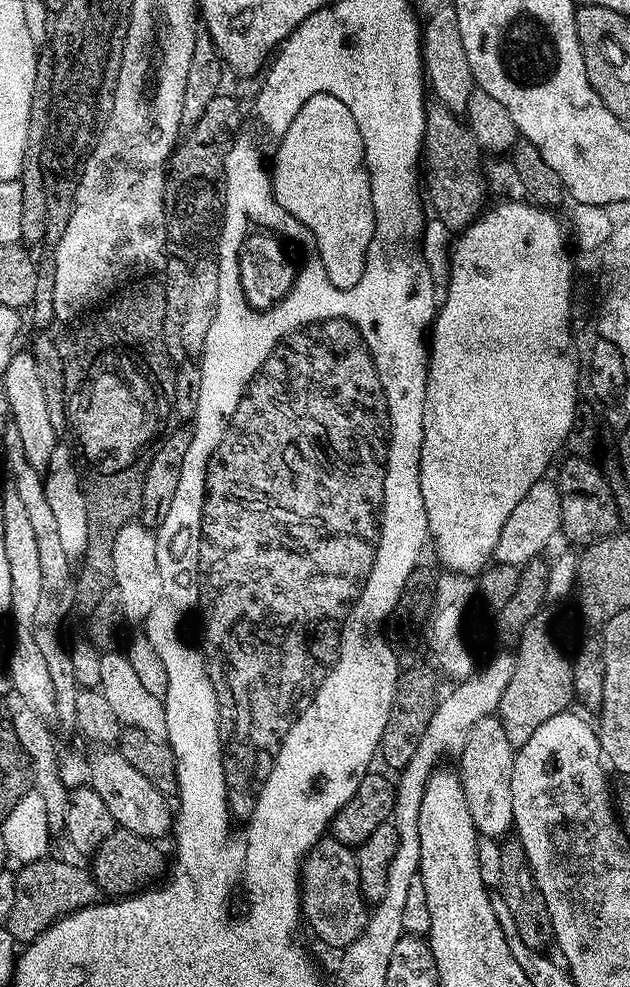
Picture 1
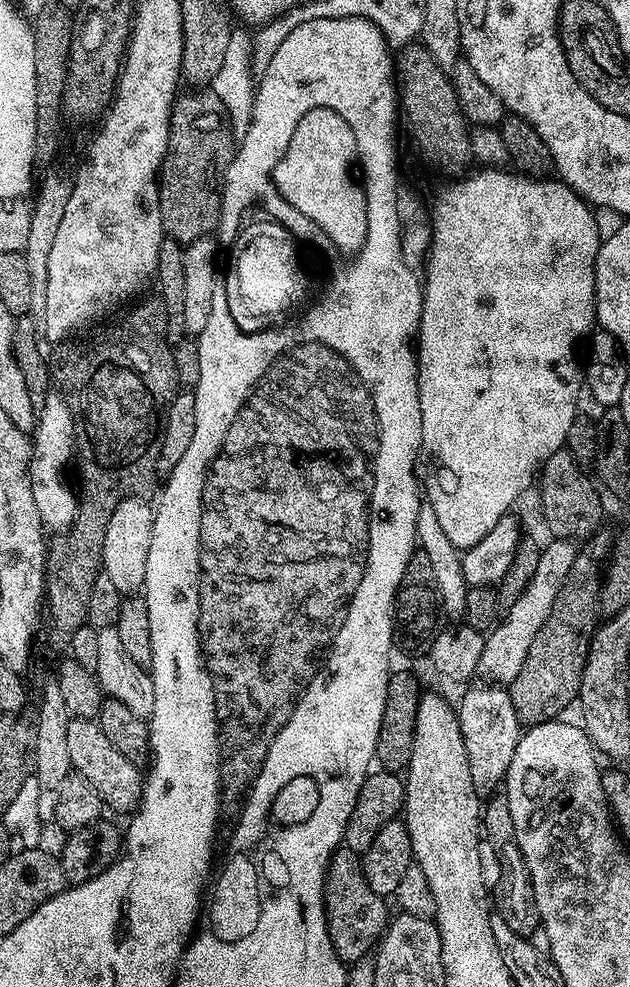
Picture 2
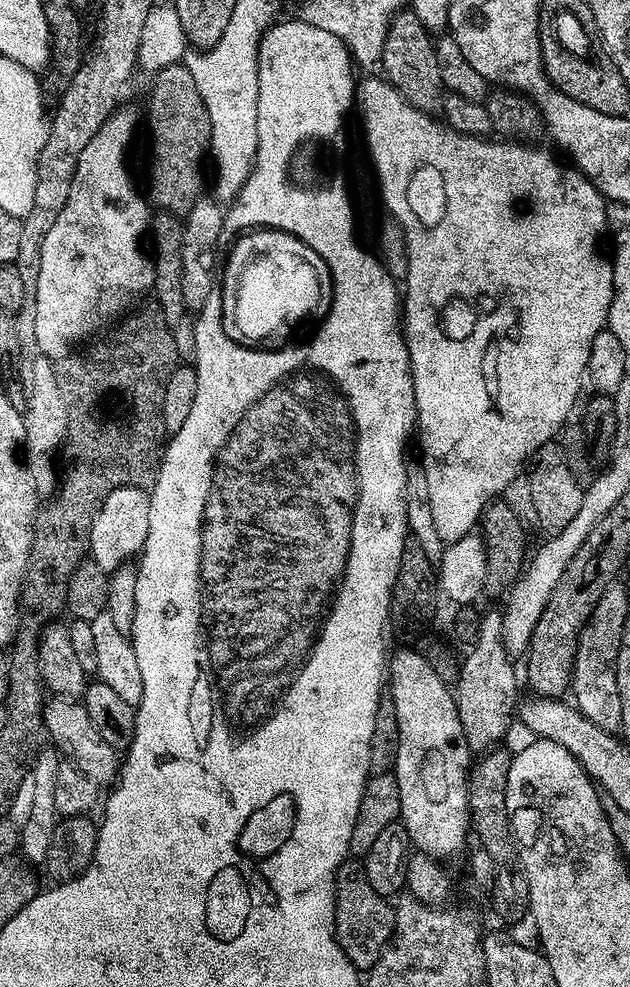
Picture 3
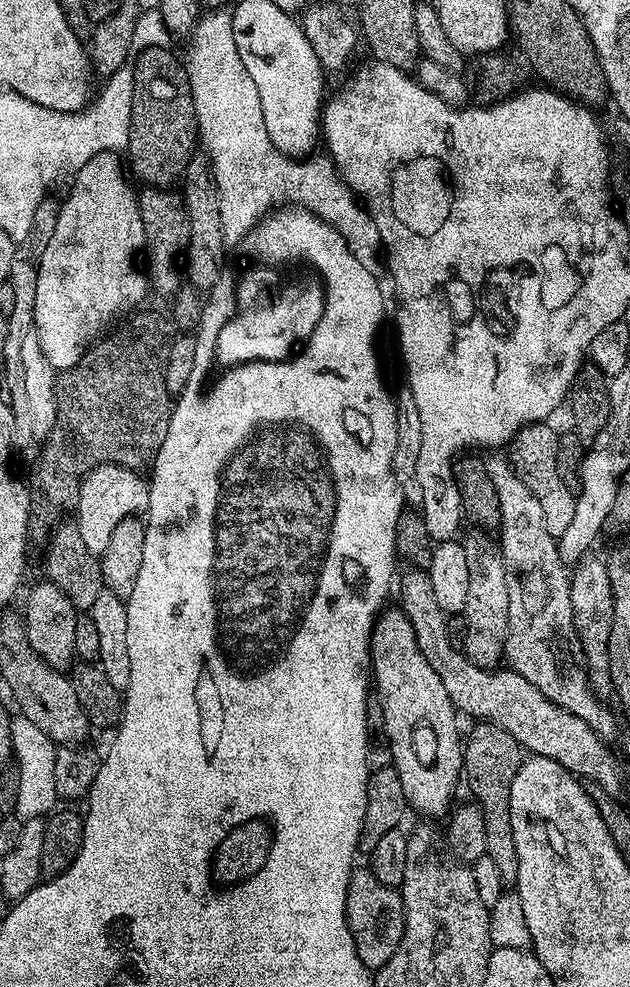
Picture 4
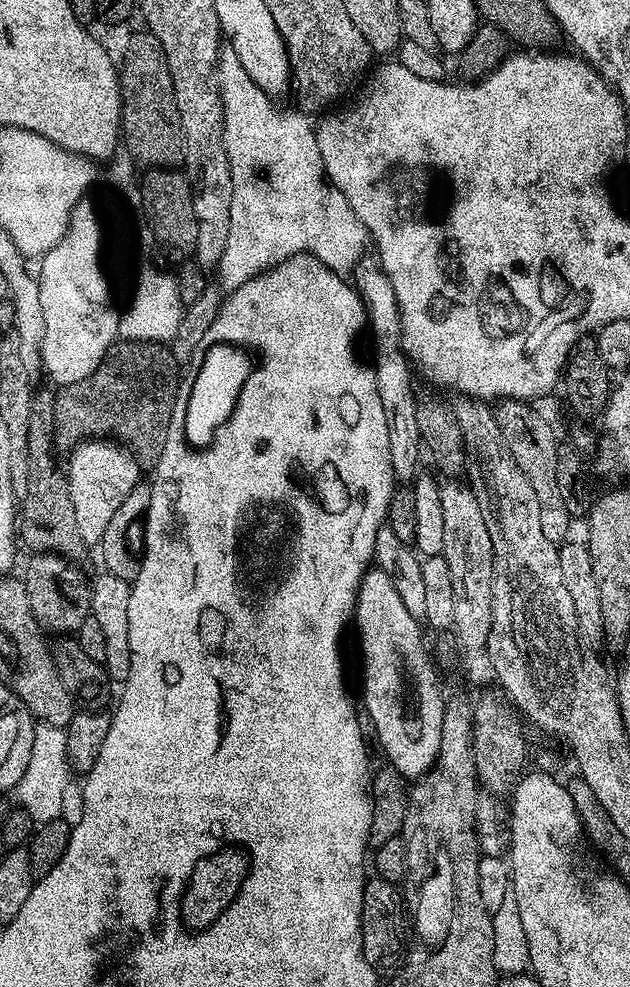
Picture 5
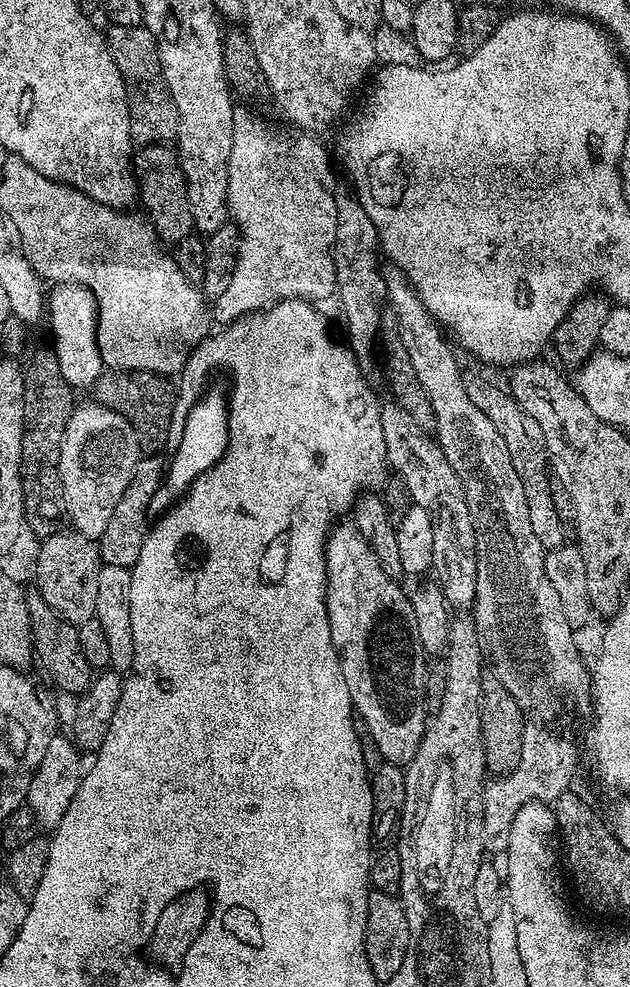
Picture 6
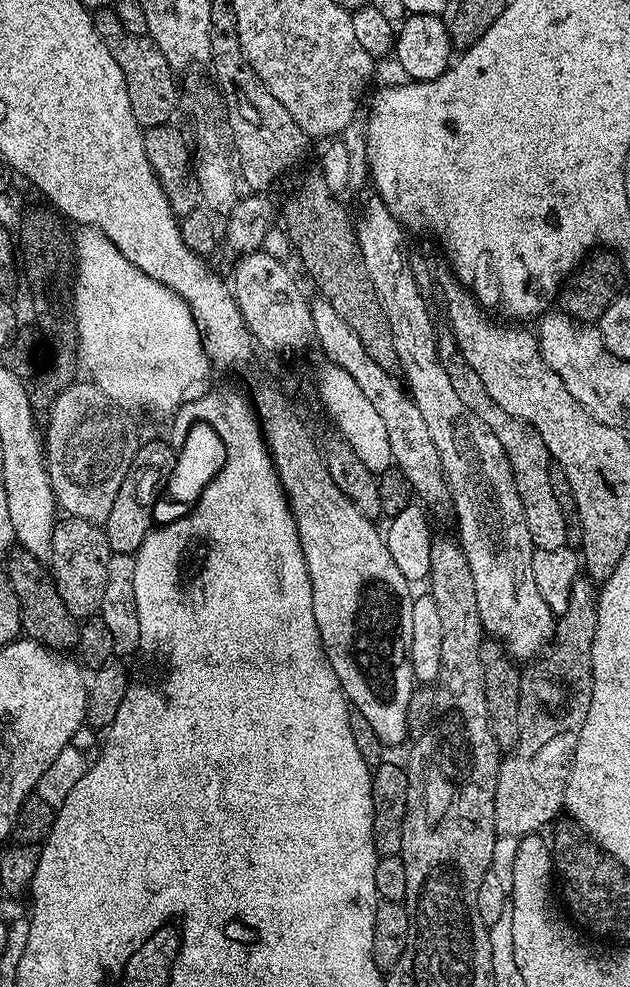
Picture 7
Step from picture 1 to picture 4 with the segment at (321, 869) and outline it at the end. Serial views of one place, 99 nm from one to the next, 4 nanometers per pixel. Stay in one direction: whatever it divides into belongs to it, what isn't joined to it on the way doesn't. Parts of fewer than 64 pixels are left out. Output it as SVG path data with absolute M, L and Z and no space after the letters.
M357 867L346 890L346 922L354 938L354 950L358 958L362 958L370 970L381 968L390 962L404 937L404 897L397 889L378 882L371 867Z

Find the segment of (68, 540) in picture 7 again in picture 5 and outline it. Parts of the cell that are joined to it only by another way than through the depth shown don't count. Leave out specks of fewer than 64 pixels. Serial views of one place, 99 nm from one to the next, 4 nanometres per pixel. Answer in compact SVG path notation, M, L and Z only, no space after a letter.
M41 552L31 557L33 560L24 568L22 579L26 586L26 598L30 598L30 606L36 615L36 621L45 629L60 632L56 634L76 634L79 633L80 627L84 619L89 616L92 611L90 606L90 587L89 577L84 577L78 569L75 568L71 559L57 556L54 552Z

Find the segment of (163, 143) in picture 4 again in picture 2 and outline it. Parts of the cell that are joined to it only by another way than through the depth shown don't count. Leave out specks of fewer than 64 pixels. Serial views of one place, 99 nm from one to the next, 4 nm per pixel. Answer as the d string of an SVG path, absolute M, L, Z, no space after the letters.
M210 90L188 91L192 92L181 91L172 104L170 123L167 125L168 152L160 163L158 177L164 231L182 246L217 231L222 195L221 170L228 167L230 160L224 156L216 160L215 152L231 153L234 148L233 133L222 123L225 119L222 102L218 102Z

